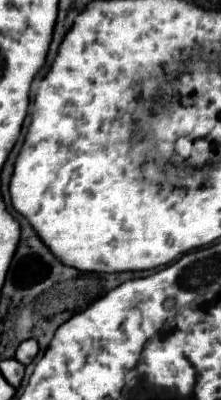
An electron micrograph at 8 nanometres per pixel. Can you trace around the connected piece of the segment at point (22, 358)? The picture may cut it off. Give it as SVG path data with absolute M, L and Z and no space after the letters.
M30 339L30 341L24 341L24 343L18 347L16 359L18 359L20 363L28 365L28 363L36 357L36 353L38 353L38 343L36 343L34 339Z

